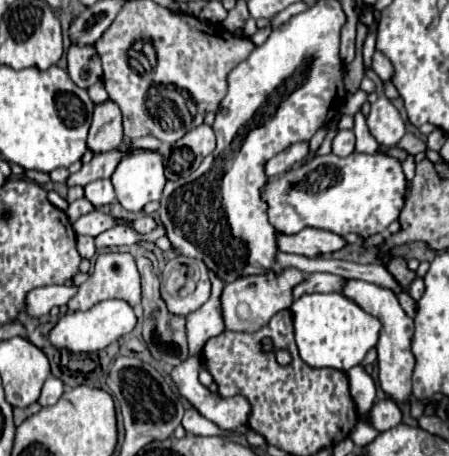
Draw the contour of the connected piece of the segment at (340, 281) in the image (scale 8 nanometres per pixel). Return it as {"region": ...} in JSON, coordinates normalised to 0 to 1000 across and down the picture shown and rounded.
{"region":[[[688,599],[670,625],[653,634],[653,651],[670,651],[679,643],[733,643],[733,638],[764,638],[768,612],[742,599]]]}

